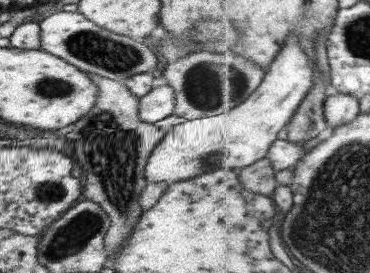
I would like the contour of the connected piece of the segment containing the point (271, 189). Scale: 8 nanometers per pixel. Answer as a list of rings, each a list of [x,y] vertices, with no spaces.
[[[269,158],[239,170],[240,180],[251,191],[272,196],[279,184],[275,179],[276,169]]]

